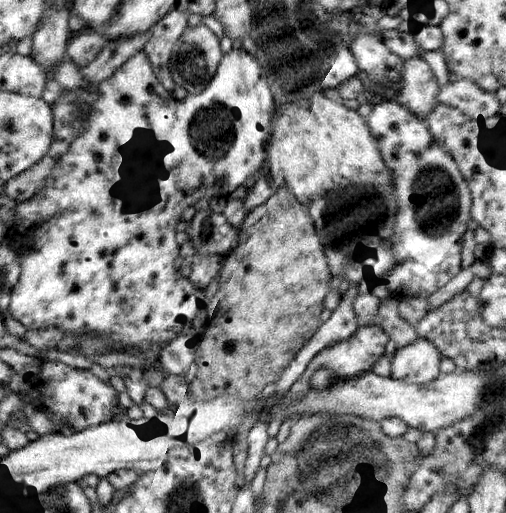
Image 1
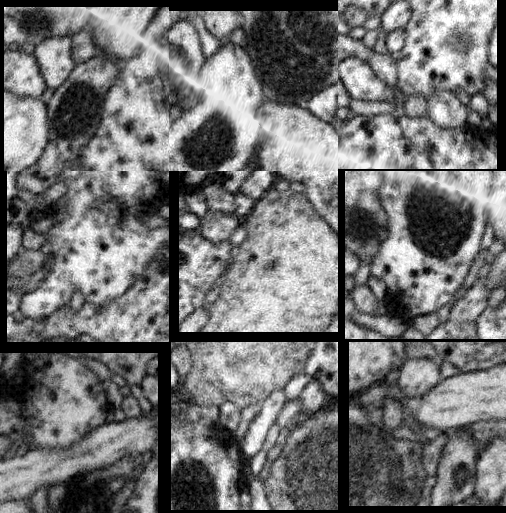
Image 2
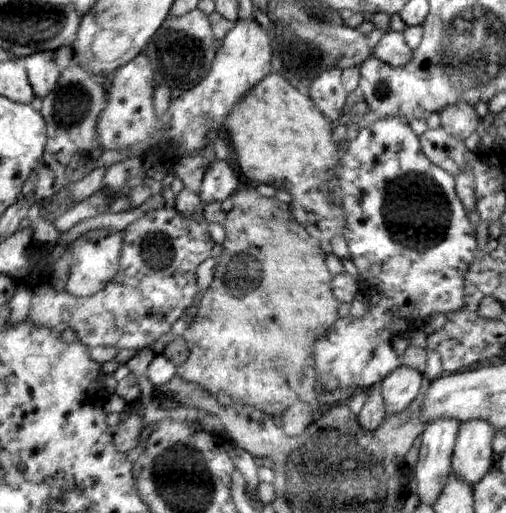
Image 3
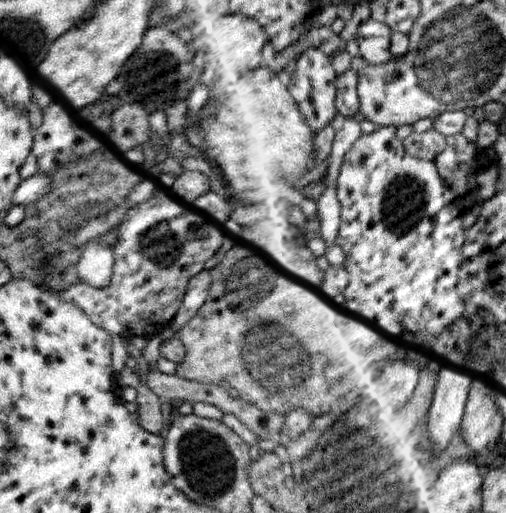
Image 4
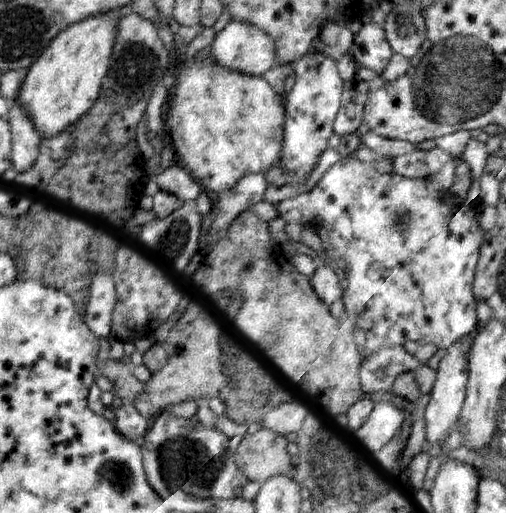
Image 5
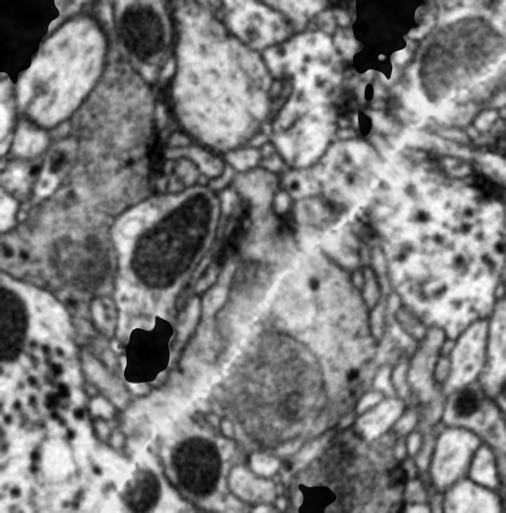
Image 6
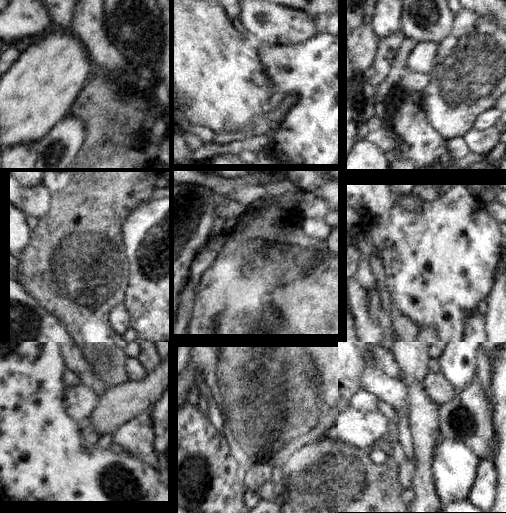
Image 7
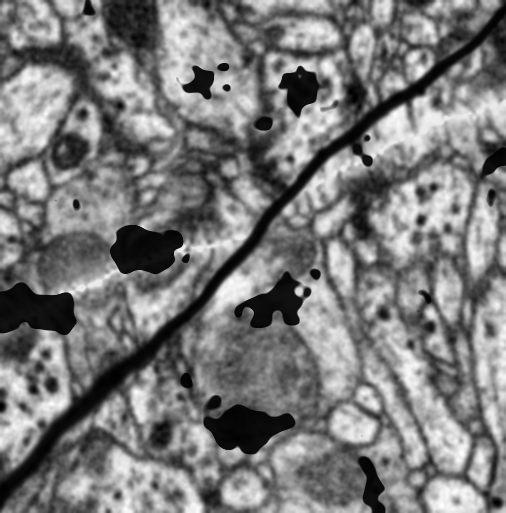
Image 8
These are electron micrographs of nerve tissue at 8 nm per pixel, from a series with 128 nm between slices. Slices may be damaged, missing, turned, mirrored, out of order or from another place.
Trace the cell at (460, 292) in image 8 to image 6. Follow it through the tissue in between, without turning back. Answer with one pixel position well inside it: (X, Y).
(469, 352)

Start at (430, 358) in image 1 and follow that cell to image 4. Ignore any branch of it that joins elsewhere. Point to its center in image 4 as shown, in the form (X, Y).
(400, 380)

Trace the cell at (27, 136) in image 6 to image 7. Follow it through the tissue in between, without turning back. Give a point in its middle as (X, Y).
(20, 163)

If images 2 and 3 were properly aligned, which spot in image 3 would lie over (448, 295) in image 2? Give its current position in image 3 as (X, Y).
(438, 289)

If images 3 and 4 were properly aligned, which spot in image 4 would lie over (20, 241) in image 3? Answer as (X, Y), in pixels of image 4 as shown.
(21, 232)

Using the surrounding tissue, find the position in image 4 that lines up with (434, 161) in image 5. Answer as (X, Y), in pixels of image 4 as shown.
(434, 146)

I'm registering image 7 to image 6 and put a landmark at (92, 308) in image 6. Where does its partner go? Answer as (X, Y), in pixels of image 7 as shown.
(103, 314)

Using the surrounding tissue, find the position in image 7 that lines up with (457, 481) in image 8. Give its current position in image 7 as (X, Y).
(455, 496)

